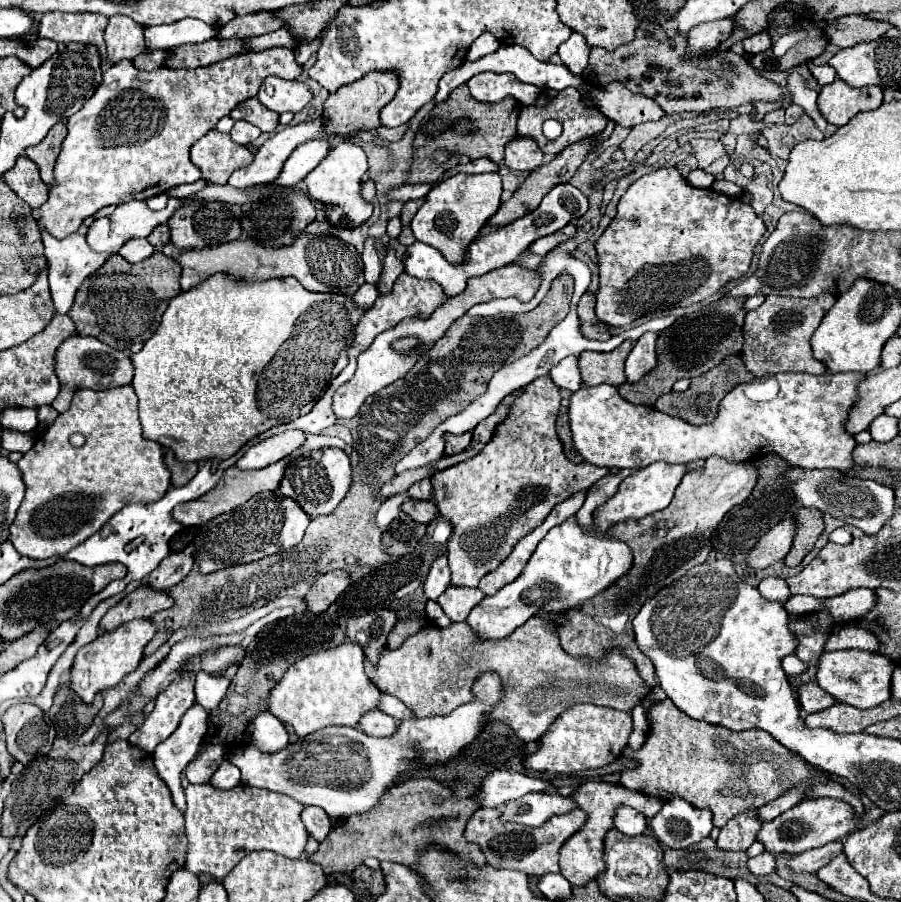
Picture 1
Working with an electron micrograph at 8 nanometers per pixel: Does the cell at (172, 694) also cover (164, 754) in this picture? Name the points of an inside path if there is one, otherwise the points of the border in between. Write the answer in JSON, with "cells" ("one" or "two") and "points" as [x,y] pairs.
{"cells":"two","points":[[151,753],[154,753],[158,744],[161,744],[173,735],[186,710],[196,701]]}

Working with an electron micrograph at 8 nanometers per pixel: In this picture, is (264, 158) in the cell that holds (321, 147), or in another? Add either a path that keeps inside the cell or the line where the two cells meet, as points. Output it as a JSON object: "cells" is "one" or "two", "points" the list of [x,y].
{"cells":"two","points":[[268,186],[270,182],[278,178],[288,156],[300,144],[327,137]]}

